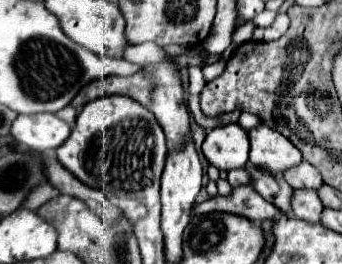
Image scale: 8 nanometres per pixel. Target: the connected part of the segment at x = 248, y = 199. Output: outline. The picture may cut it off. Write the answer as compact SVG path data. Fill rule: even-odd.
M237 187L229 197L213 197L193 207L193 215L209 213L209 211L225 211L233 215L241 215L253 223L259 223L263 219L277 219L281 211L267 203L253 187Z

